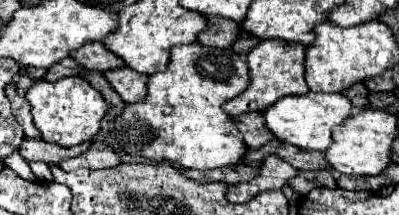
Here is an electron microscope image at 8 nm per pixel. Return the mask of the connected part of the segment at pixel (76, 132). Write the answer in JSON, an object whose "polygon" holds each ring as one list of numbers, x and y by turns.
{"polygon":[[62,77,54,83,34,81,26,91,26,99,32,105,32,121,42,139,60,147,74,147,90,141,98,133,100,119,108,111,108,103,102,95,82,77]]}

